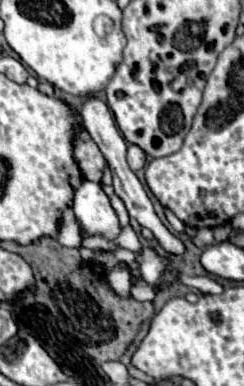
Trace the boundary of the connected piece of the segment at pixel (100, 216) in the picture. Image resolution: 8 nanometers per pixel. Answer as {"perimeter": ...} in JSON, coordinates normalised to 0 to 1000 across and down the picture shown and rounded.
{"perimeter":[[[336,472],[303,503],[303,554],[352,611],[475,617],[492,580],[443,508],[402,472]]]}

